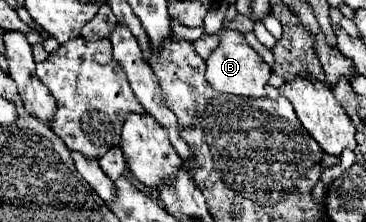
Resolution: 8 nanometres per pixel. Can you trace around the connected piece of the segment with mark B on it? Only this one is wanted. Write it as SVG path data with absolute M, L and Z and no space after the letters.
M223 30L219 34L219 46L207 58L207 82L227 94L237 96L265 96L265 84L271 76L271 68L263 62L263 58L245 42L245 36L235 30Z

